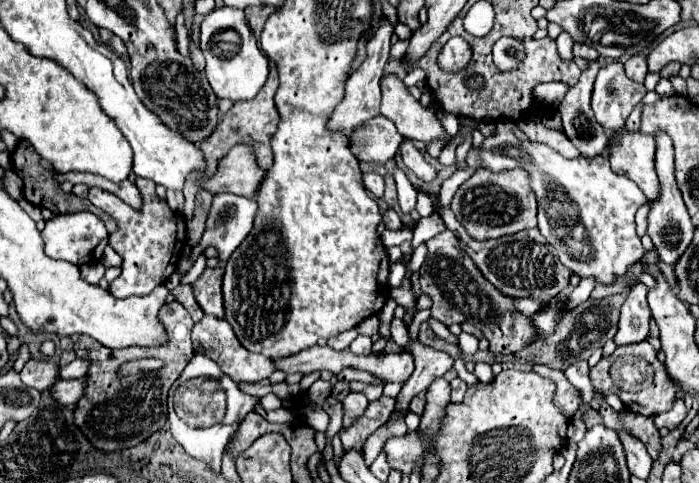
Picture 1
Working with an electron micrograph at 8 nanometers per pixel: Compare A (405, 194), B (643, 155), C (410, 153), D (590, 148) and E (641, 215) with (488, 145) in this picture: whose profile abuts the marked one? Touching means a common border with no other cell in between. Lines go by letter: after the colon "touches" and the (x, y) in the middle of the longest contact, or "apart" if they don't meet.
A: apart
B: touches (627, 178)
C: apart
D: touches (591, 157)
E: touches (635, 222)

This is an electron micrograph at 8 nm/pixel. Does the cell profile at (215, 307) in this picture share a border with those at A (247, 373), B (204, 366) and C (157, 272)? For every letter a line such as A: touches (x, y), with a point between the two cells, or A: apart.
A: touches (214, 315)
B: apart
C: apart

